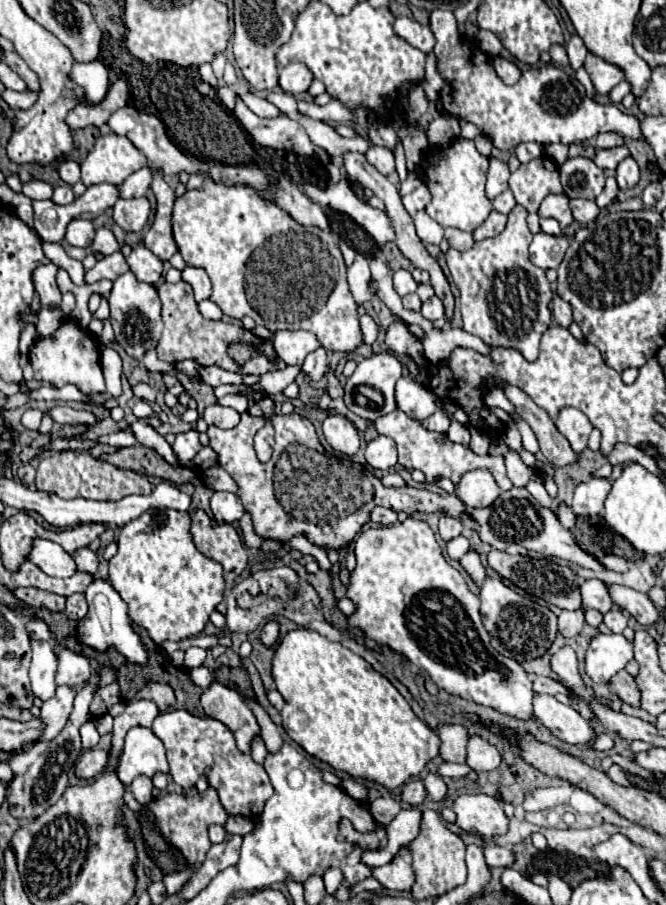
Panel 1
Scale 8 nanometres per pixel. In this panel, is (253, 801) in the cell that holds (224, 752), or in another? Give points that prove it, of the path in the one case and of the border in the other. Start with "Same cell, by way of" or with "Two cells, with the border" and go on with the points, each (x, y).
Same cell, by way of (245, 778)

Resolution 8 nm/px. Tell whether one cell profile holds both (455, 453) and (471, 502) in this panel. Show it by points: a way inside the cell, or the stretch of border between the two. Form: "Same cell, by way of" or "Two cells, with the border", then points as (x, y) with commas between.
Two cells, with the border (456, 485), (460, 483), (460, 480), (462, 479), (465, 470)

